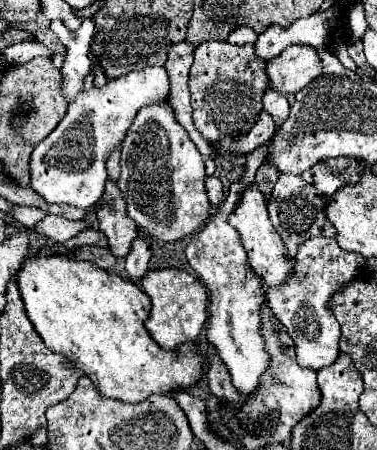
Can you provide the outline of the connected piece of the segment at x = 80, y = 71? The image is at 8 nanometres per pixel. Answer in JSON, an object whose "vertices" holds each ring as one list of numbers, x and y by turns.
{"vertices":[[83,20,79,30,67,30,63,22,51,22,51,30,57,34,61,44,67,48,65,64,61,68,63,74,63,92,67,100,75,98,77,92,83,90,83,78,91,72,89,60,89,44,95,32,93,22]]}

